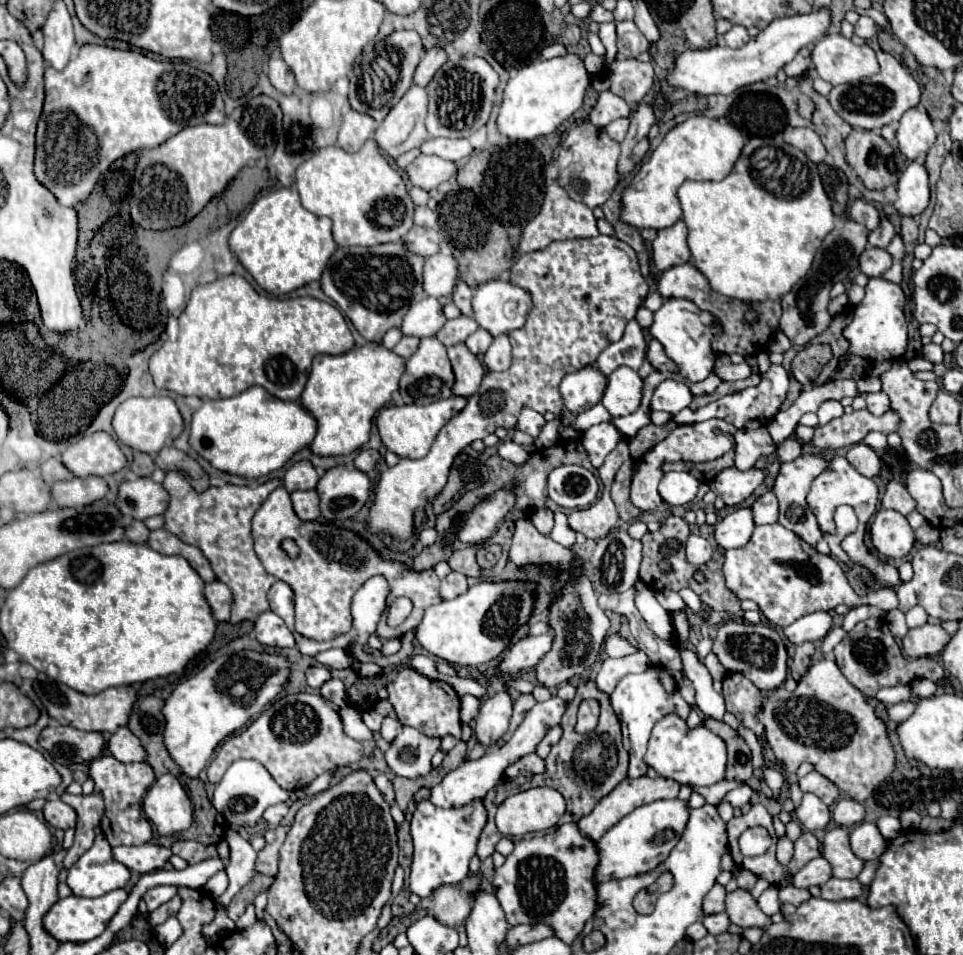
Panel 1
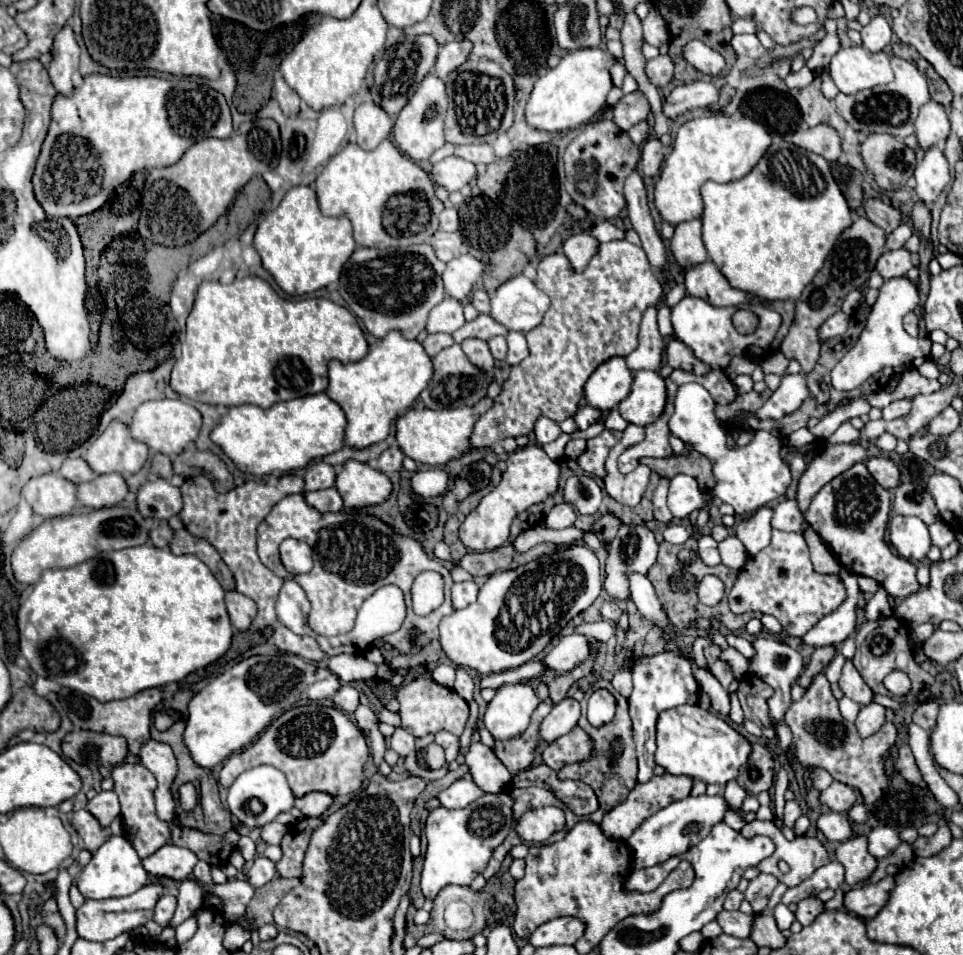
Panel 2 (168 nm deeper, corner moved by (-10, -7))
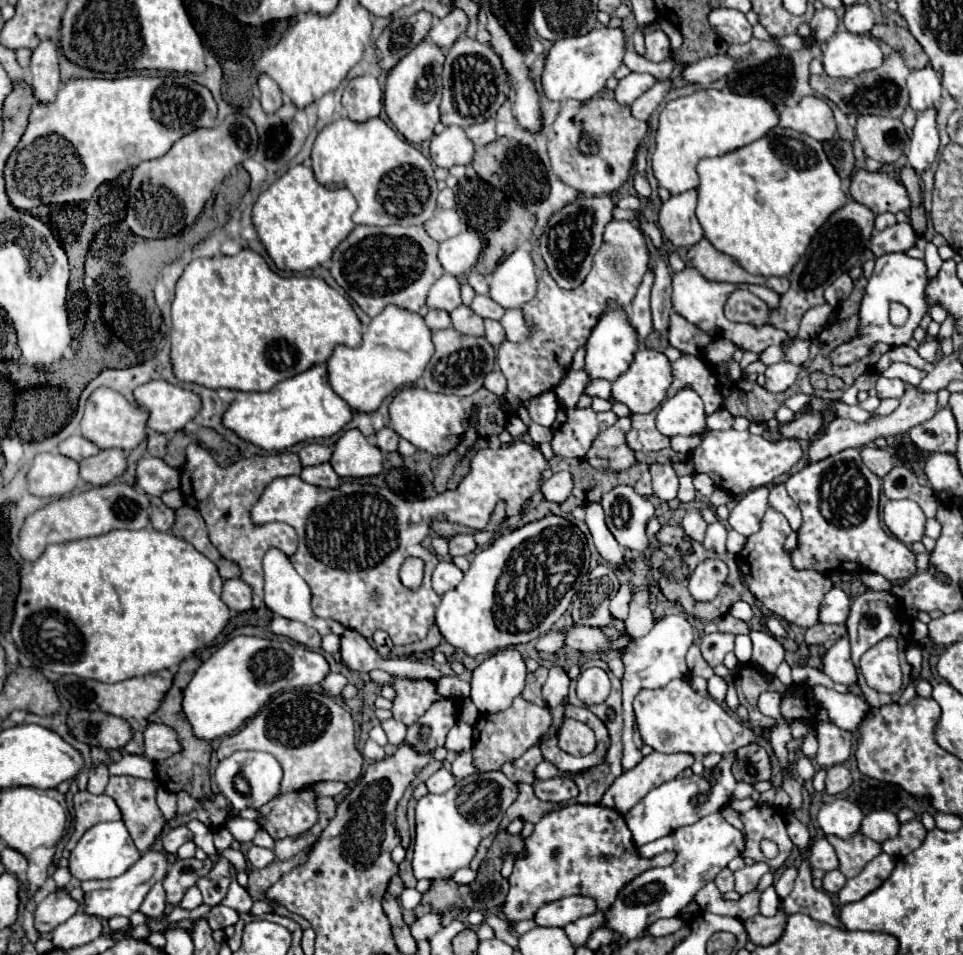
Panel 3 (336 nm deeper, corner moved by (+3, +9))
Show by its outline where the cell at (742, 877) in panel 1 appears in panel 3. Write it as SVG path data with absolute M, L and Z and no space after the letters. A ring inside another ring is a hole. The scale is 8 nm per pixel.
M755 862L753 866L745 866L741 870L735 872L735 890L739 894L745 894L745 892L751 892L757 888L757 882L759 878L769 872L769 866L763 864L763 862Z

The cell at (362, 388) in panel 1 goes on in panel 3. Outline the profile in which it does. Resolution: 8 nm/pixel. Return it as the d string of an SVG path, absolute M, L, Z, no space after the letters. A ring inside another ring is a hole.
M387 306L375 316L363 332L363 344L357 348L339 346L327 360L329 384L337 396L341 396L353 412L371 414L381 402L403 386L411 386L421 378L427 362L433 356L431 330L423 318L415 312Z

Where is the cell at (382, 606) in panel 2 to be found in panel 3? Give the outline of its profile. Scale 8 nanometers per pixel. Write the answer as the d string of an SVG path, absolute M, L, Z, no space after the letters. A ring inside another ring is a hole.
M271 548L265 558L263 558L263 570L265 570L265 604L267 608L273 612L273 614L279 614L283 618L289 618L289 620L299 620L311 628L315 628L321 636L325 634L343 634L343 626L339 622L331 622L331 620L325 620L325 618L317 618L313 616L311 612L311 594L309 594L309 586L307 582L295 572L293 564L289 562L289 558L277 550L277 548Z

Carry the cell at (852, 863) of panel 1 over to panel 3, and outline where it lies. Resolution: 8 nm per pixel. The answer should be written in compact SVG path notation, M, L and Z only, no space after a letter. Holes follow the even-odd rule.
M861 832L853 834L847 840L831 834L831 836L827 836L827 842L835 848L835 852L839 856L839 870L847 878L857 876L863 870L863 866L881 852L881 846L877 842L873 842L871 838L863 836Z

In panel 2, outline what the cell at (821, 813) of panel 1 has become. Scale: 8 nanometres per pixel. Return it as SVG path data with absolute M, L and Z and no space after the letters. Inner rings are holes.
M828 812L822 814L818 818L818 830L834 842L846 842L854 838L854 830L852 830L852 822L846 814L836 814L836 812Z

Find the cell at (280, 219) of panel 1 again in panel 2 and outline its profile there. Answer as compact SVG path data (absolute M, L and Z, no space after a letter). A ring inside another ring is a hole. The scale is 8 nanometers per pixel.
M296 186L284 196L278 208L266 214L266 218L258 224L254 248L278 286L290 296L302 296L328 284L336 284L340 280L342 266L356 248L356 242L352 236L352 224L346 216L324 216L314 188Z

